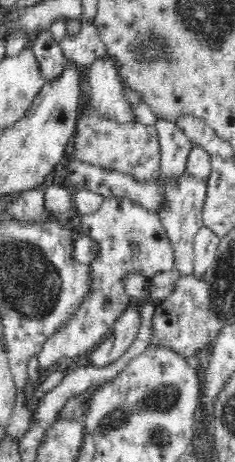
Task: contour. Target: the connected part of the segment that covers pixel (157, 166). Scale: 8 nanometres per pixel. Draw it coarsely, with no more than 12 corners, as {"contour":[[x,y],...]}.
{"contour":[[81,81],[72,158],[159,181],[154,123],[110,118]]}

